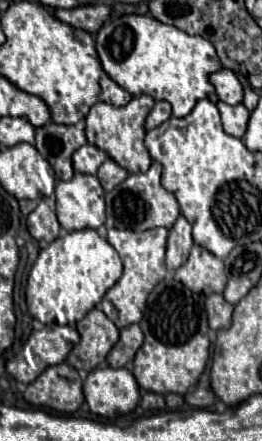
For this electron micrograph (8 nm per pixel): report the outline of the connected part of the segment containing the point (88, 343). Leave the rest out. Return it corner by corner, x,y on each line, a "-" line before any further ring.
92,309
76,323
80,343
70,351
68,363
78,371
92,371
106,361
106,355
118,341
118,327
100,311

